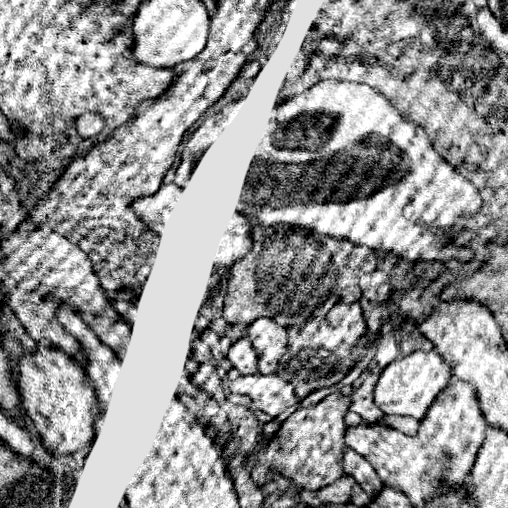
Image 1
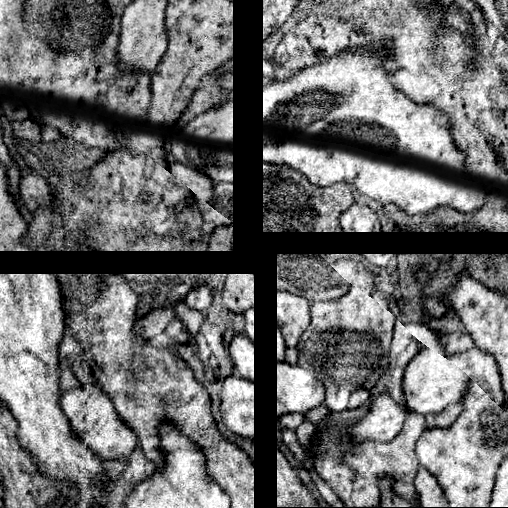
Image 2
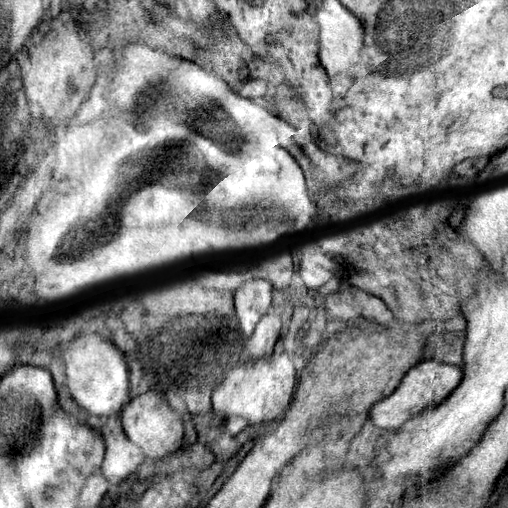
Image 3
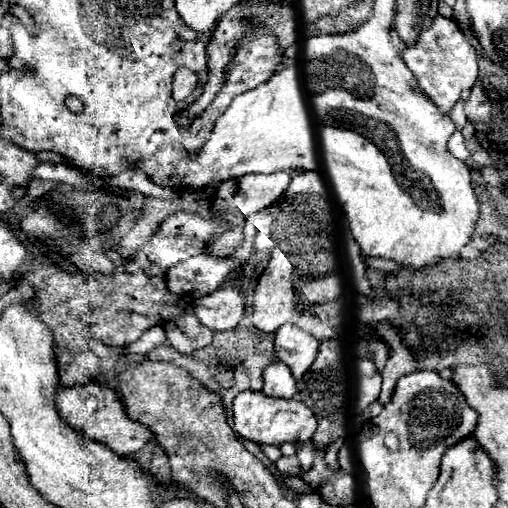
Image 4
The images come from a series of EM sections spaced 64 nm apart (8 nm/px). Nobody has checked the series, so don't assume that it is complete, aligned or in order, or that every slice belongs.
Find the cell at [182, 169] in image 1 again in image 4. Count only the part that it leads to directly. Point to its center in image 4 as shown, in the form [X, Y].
[342, 121]

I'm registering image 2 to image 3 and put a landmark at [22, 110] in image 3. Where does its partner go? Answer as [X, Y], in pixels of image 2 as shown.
[494, 84]

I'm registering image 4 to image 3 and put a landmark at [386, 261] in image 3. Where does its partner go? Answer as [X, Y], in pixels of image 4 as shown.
[135, 290]

